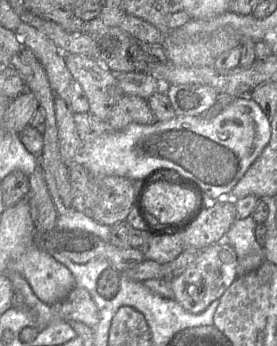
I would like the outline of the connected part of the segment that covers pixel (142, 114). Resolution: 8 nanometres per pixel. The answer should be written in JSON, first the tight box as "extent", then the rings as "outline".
{"extent":[108,94,157,131],"outline":[[[131,94],[123,95],[108,119],[110,130],[113,131],[122,130],[131,123],[151,125],[157,121],[147,100]]]}

